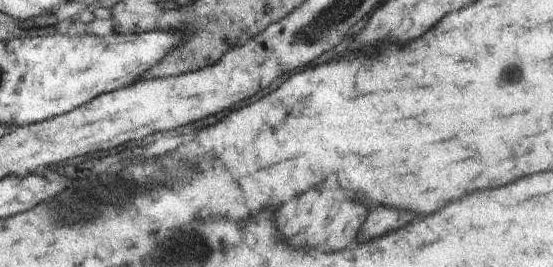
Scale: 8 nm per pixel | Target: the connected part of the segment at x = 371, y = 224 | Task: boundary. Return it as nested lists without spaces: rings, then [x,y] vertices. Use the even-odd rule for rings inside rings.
[[[378,207],[370,211],[370,219],[367,218],[362,224],[362,233],[358,233],[358,241],[366,243],[374,237],[382,237],[386,233],[390,233],[408,225],[412,221],[412,213],[408,211],[396,211],[396,209],[386,209],[386,207]]]

